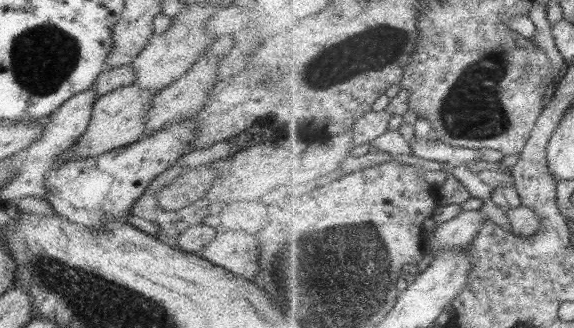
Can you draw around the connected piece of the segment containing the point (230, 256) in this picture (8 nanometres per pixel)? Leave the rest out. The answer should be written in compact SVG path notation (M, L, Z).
M233 230L225 234L217 234L217 238L211 240L201 251L204 260L250 280L253 280L260 271L258 255L257 239L252 239L251 247L251 242L247 242L241 236L237 238Z

